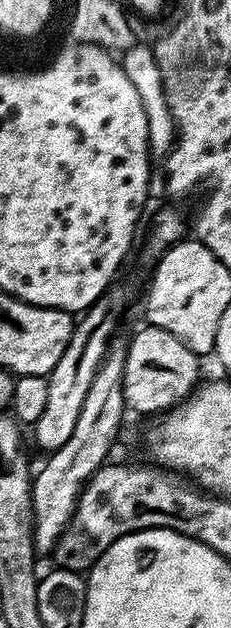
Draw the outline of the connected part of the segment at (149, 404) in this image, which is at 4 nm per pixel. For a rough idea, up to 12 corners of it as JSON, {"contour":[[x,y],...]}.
{"contour":[[144,324],[129,337],[123,399],[158,415],[200,384],[200,354]]}

